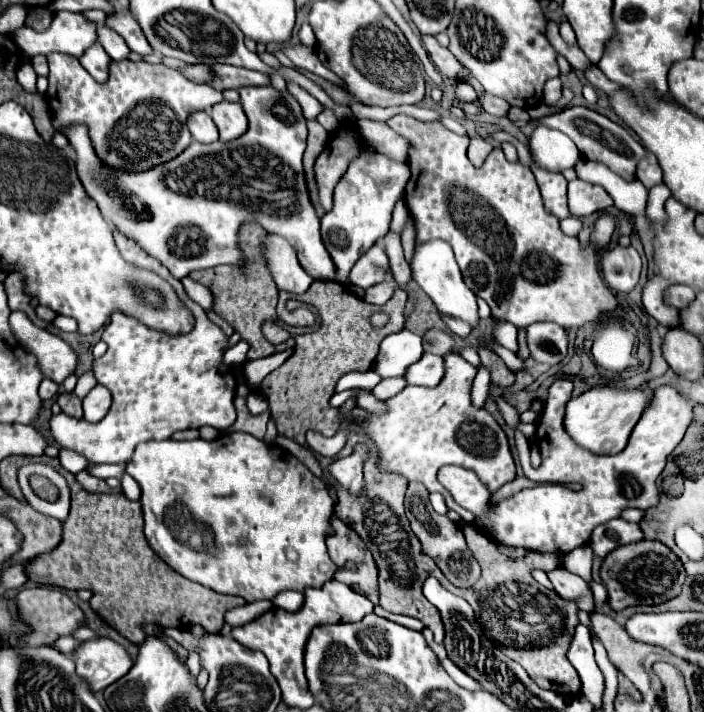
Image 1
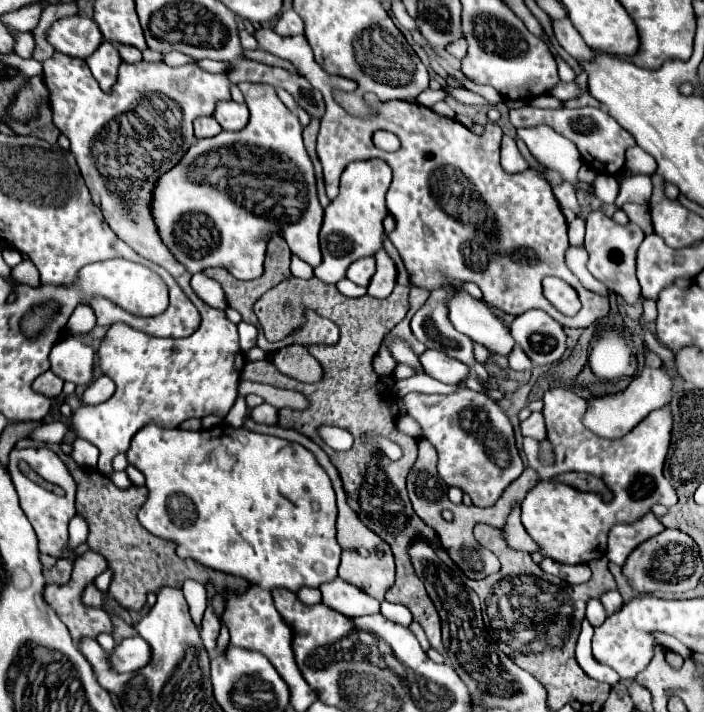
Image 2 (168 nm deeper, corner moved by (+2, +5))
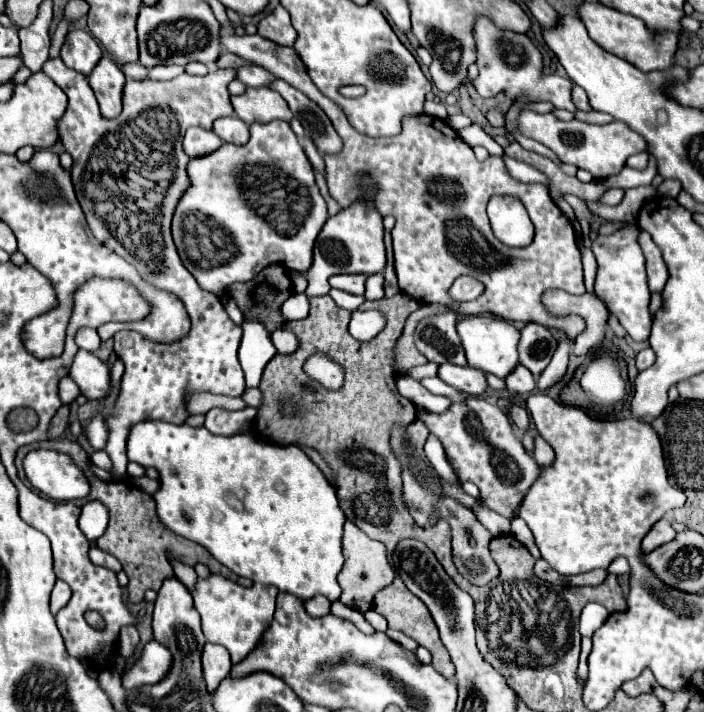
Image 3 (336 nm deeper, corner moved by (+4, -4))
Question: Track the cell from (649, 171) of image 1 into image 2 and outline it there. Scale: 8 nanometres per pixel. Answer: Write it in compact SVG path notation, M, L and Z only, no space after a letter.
M632 147L630 151L626 151L626 169L632 171L632 173L652 175L652 173L656 173L656 161L644 149Z

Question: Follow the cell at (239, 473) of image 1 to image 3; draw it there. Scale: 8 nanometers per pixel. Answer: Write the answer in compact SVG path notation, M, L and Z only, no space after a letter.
M144 420L132 426L130 434L128 434L128 460L142 464L144 468L156 468L160 472L160 490L154 494L156 500L156 512L158 518L176 534L194 540L202 546L206 546L212 556L216 556L216 560L220 560L224 566L228 566L232 572L236 572L238 576L250 578L252 582L260 582L260 584L270 584L276 586L280 592L292 592L296 596L300 596L302 600L314 598L318 594L326 596L330 602L338 600L342 594L342 588L336 582L338 572L342 570L344 558L342 558L342 526L344 526L344 512L338 506L338 498L336 498L336 490L334 486L324 478L324 474L320 472L320 468L298 448L298 446L276 446L276 444L268 444L262 440L256 440L250 434L236 434L236 436L216 436L212 432L208 432L204 426L202 428L192 428L188 424L168 424L168 422L156 422L156 420Z

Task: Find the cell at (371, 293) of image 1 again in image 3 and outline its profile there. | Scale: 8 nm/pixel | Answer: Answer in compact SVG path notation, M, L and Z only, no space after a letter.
M374 274L374 276L368 276L366 280L366 300L380 300L384 296L384 282L382 282L382 274Z

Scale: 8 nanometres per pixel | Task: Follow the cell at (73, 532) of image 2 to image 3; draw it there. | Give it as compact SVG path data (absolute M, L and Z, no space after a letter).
M98 500L88 502L84 504L80 514L80 528L84 534L88 534L90 540L98 540L108 528L108 518L110 518L108 508L102 502Z

